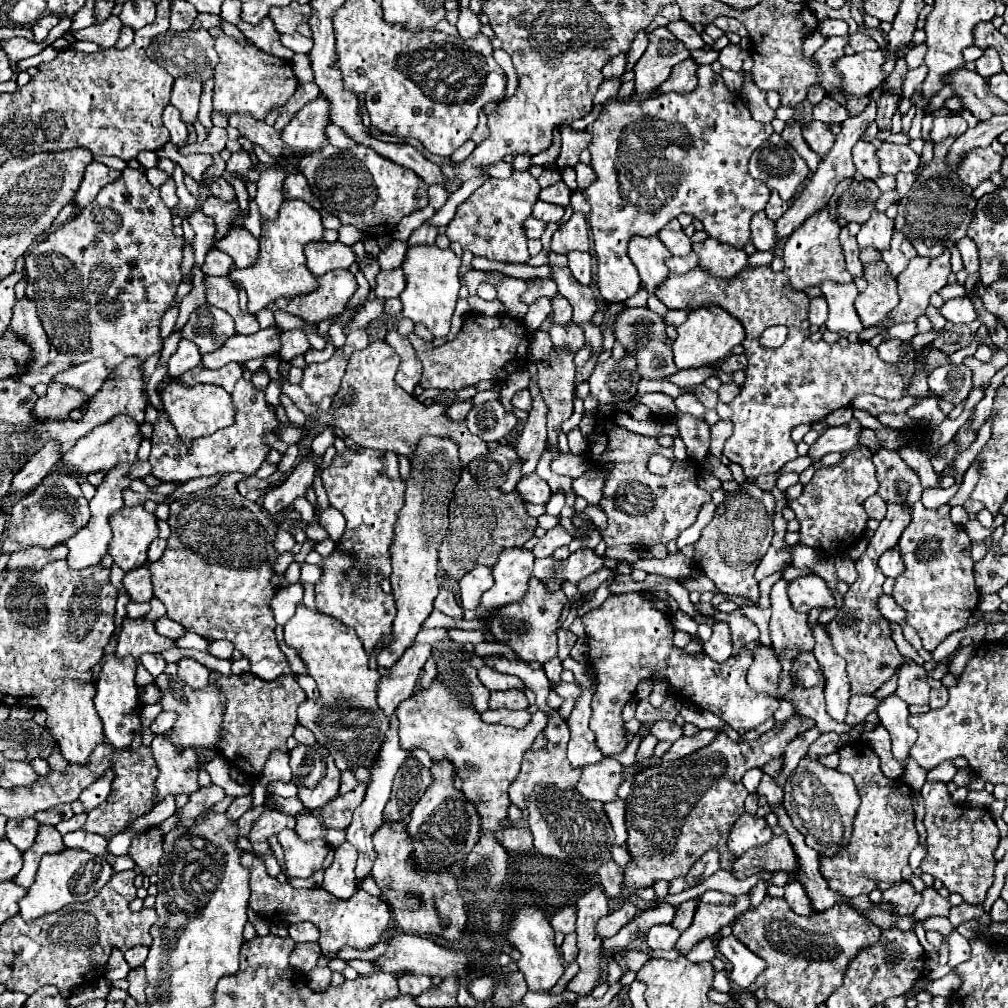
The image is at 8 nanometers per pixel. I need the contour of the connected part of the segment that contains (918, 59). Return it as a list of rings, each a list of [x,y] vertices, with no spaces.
[[[919,45],[919,47],[913,47],[907,55],[905,55],[905,61],[907,61],[907,67],[909,69],[915,69],[923,63],[923,57],[925,57],[925,45]]]

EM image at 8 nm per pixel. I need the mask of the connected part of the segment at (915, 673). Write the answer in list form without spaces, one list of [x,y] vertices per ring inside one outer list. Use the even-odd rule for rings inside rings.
[[[909,663],[901,667],[899,671],[899,687],[897,697],[901,697],[907,705],[927,705],[929,701],[929,683],[927,683],[927,671],[917,665]]]

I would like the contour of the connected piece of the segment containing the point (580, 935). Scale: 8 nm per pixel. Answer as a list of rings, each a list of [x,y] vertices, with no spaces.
[[[601,887],[589,889],[577,901],[577,931],[575,933],[577,933],[577,947],[579,947],[577,963],[579,963],[581,971],[565,987],[565,991],[575,993],[577,997],[589,997],[591,991],[601,983],[601,977],[603,977],[603,965],[601,965],[601,943],[603,943],[603,939],[597,937],[597,921],[609,913],[607,903],[609,903],[609,897]]]

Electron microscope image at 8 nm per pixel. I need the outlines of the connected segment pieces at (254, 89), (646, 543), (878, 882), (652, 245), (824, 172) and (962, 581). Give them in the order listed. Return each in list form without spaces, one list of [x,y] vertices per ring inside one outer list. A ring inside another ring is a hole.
[[[227,35],[215,39],[215,49],[219,53],[219,65],[215,67],[215,89],[213,89],[213,109],[225,115],[231,113],[251,113],[255,119],[265,119],[271,107],[283,107],[287,99],[297,89],[297,79],[291,71],[289,61],[273,57],[259,51],[257,47],[243,47]]]
[[[611,419],[599,420],[599,425],[589,437],[586,457],[599,465],[615,459],[615,469],[607,477],[607,487],[599,505],[609,521],[603,533],[607,547],[615,547],[621,543],[633,547],[653,547],[657,543],[669,543],[671,539],[677,539],[681,531],[691,527],[697,519],[699,509],[711,501],[711,493],[697,485],[699,463],[695,459],[681,461],[673,455],[671,447],[661,447],[655,437],[631,433],[625,427],[615,425]],[[651,453],[659,453],[673,461],[673,467],[667,475],[655,475],[647,469],[647,459]]]
[[[847,743],[839,749],[839,767],[837,771],[853,777],[855,787],[861,797],[861,805],[853,823],[853,835],[849,845],[833,855],[821,855],[821,875],[827,879],[829,887],[839,891],[845,897],[869,895],[875,889],[889,889],[901,879],[901,869],[909,865],[909,853],[915,849],[919,835],[913,825],[913,799],[909,785],[893,781],[881,773],[879,757],[873,749],[863,747],[861,743]]]
[[[633,237],[629,241],[629,259],[637,267],[649,295],[655,295],[665,277],[669,277],[669,267],[665,265],[669,257],[669,249],[657,237]]]
[[[879,85],[873,93],[869,93],[869,105],[865,107],[865,111],[859,113],[859,117],[849,117],[847,121],[841,123],[841,133],[835,137],[833,149],[821,159],[817,171],[811,175],[811,179],[807,181],[805,189],[803,189],[801,195],[793,201],[793,205],[789,207],[789,211],[787,211],[779,221],[776,221],[775,231],[777,239],[785,241],[799,225],[805,223],[807,217],[811,217],[813,213],[817,213],[821,207],[825,207],[825,205],[829,203],[829,199],[831,199],[831,195],[833,195],[833,191],[835,191],[835,187],[837,187],[837,183],[841,183],[843,179],[855,175],[855,165],[853,165],[853,159],[851,159],[851,149],[853,149],[853,145],[859,141],[859,137],[861,137],[861,133],[867,129],[867,125],[869,125],[871,121],[875,121],[875,109],[877,109],[877,99],[879,99],[879,97],[881,97],[881,85]]]
[[[879,447],[873,451],[873,463],[877,467],[877,479],[879,479],[879,495],[887,503],[903,503],[907,509],[911,509],[911,523],[903,531],[899,539],[901,557],[905,563],[905,573],[897,577],[893,597],[895,601],[907,611],[907,623],[917,631],[917,635],[923,641],[923,649],[935,651],[935,647],[953,631],[959,631],[967,625],[967,619],[977,609],[977,603],[981,595],[977,593],[975,581],[973,581],[973,565],[971,559],[971,539],[965,533],[963,527],[955,525],[949,519],[949,505],[943,505],[939,509],[927,509],[921,503],[923,487],[919,483],[917,473],[905,465],[905,461],[899,457],[897,449],[885,449]],[[897,483],[907,483],[907,499],[901,499],[901,493],[897,489]]]

